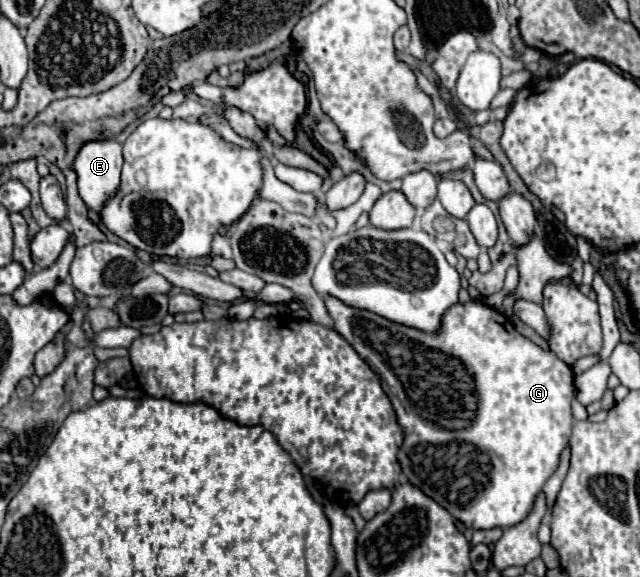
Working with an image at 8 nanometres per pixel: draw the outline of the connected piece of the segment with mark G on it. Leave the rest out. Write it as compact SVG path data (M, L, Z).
M326 297L326 307L334 319L336 331L354 347L354 351L382 379L382 389L386 391L386 395L390 399L398 401L398 405L400 405L398 407L400 411L396 411L396 413L398 413L398 425L404 431L404 443L402 443L402 449L398 453L398 461L400 461L402 473L408 477L408 481L414 487L418 487L422 493L426 493L430 499L434 499L438 505L442 505L454 519L464 523L464 527L470 527L470 529L494 529L494 527L508 529L508 527L520 523L532 511L534 499L542 491L548 477L558 469L560 455L570 443L572 425L574 425L572 401L576 397L572 367L562 363L562 359L558 359L550 349L542 349L536 343L532 343L528 337L520 335L506 315L502 315L500 311L496 311L494 307L490 307L482 301L456 303L454 307L446 309L446 313L442 315L442 327L436 333L418 331L414 327L406 327L400 323L388 321L376 313L348 307L336 297Z

